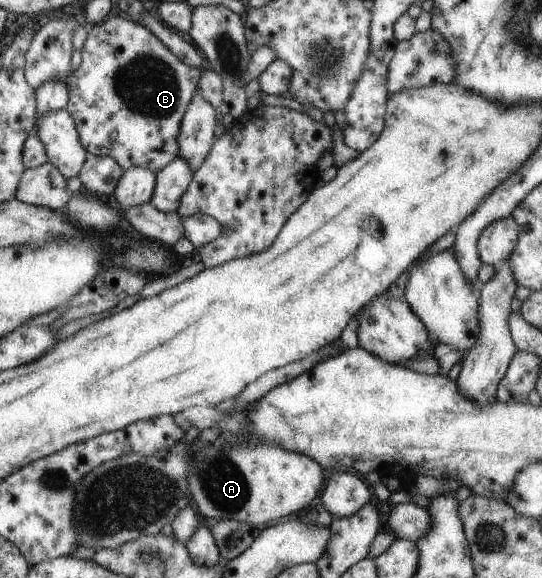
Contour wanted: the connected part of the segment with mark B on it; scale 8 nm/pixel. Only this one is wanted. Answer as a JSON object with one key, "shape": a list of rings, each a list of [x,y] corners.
{"shape":[[[108,16],[96,26],[87,27],[86,40],[80,54],[80,66],[66,79],[68,100],[66,106],[63,106],[74,121],[80,146],[88,155],[112,158],[122,170],[140,166],[157,173],[172,162],[179,154],[176,138],[180,121],[197,89],[201,68],[190,68],[182,64],[141,24],[114,16]]]}

